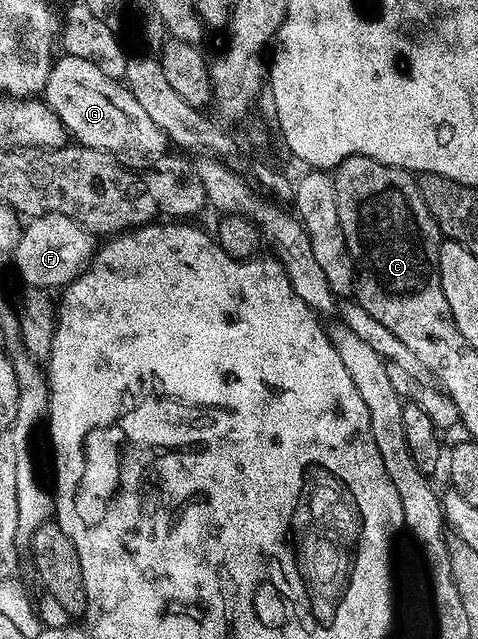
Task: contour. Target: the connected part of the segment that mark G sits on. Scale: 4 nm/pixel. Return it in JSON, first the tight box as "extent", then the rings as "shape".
{"extent":[45,55,169,155],"shape":[[[66,55],[60,58],[51,66],[45,100],[78,144],[116,155],[123,155],[123,152],[159,155],[168,148],[169,142],[161,127],[149,119],[145,107],[137,103],[122,80],[107,77],[105,71],[89,63],[89,59]]]}

